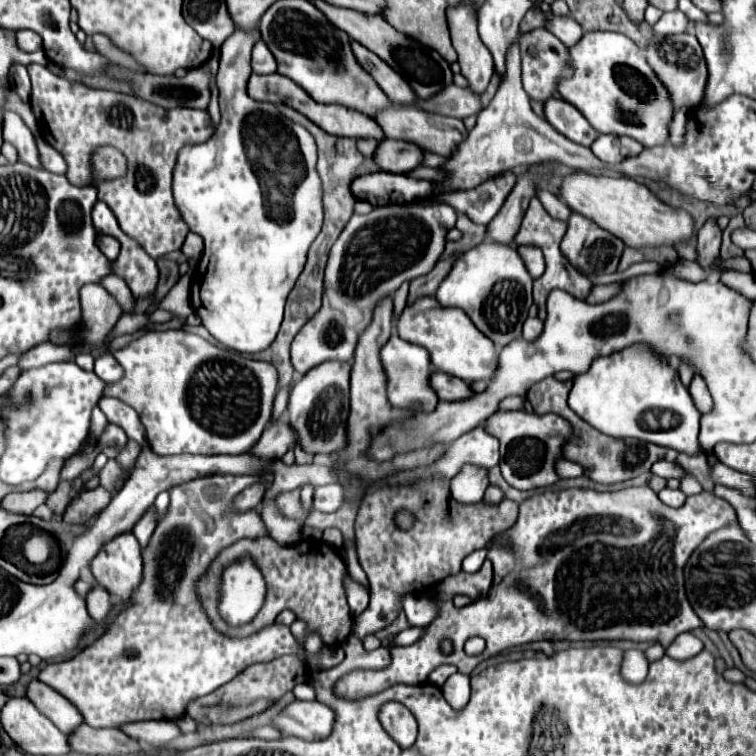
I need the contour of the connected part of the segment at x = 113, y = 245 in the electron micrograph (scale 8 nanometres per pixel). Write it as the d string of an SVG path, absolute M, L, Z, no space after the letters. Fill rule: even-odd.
M99 236L99 248L101 248L101 252L103 252L111 262L115 262L117 256L119 256L121 244L119 244L119 240L113 238L113 236Z

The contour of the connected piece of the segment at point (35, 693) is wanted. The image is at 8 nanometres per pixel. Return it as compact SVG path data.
M33 680L29 684L27 698L67 736L73 734L81 724L85 724L83 714L77 710L77 706L71 704L65 696L61 696L51 686L43 684L41 680Z

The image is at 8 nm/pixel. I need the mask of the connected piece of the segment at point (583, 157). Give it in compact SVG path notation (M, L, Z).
M519 34L517 40L509 46L505 76L501 78L495 98L487 108L479 112L477 124L469 132L467 142L459 146L459 154L455 154L455 158L449 158L449 162L443 166L449 172L449 178L443 180L441 184L447 186L447 190L471 190L483 180L493 178L505 170L511 170L515 166L531 166L545 160L557 160L571 168L581 170L605 166L593 156L589 148L567 140L563 134L551 128L549 122L533 114L527 92L523 90L521 84L521 34Z

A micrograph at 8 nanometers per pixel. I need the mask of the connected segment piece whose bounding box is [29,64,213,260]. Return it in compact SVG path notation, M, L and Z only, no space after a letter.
M29 64L33 84L31 106L35 110L43 138L59 150L69 164L69 182L91 182L91 154L101 146L115 146L127 158L127 172L119 180L95 182L99 200L103 200L115 214L121 230L133 238L151 258L161 258L179 250L189 234L175 198L173 198L173 170L177 154L183 146L203 144L213 134L209 114L193 108L161 108L135 96L95 90L85 84L69 82L53 74L47 66Z

